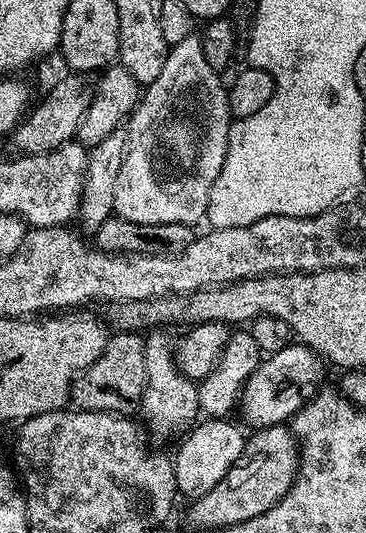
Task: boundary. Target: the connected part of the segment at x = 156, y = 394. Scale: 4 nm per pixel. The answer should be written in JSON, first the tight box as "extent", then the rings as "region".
{"extent":[141,332,200,437],"region":[[[148,332],[143,342],[147,386],[141,402],[141,421],[152,434],[164,433],[165,436],[171,437],[174,433],[182,434],[200,416],[199,387],[179,370],[179,365],[175,362],[173,341],[163,333],[166,332]]]}

